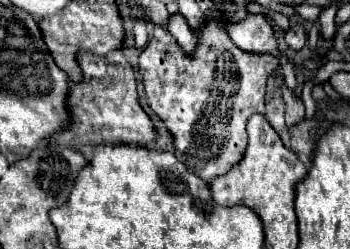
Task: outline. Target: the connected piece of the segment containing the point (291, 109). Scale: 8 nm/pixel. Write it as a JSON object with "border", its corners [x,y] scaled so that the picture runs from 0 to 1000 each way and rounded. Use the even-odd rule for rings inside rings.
{"border":[[[806,345],[806,378],[811,378],[811,402],[817,402],[817,506],[834,514],[834,506],[846,506],[869,482],[869,418],[817,345]]]}

